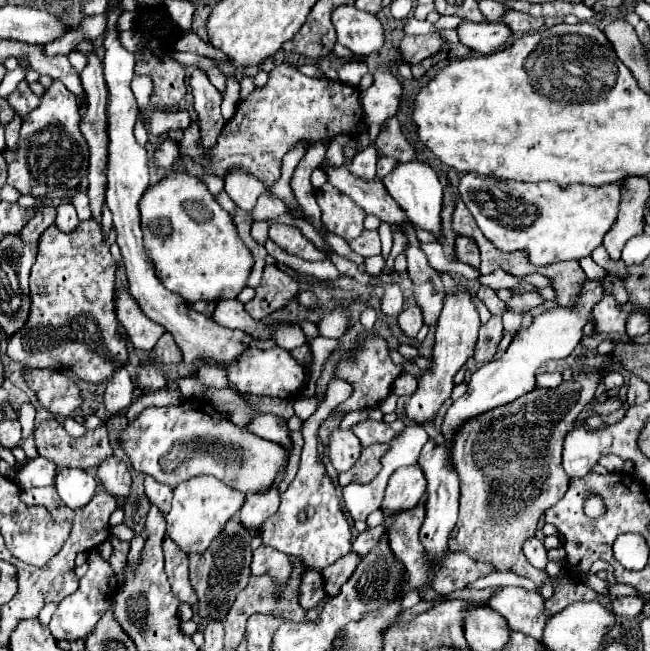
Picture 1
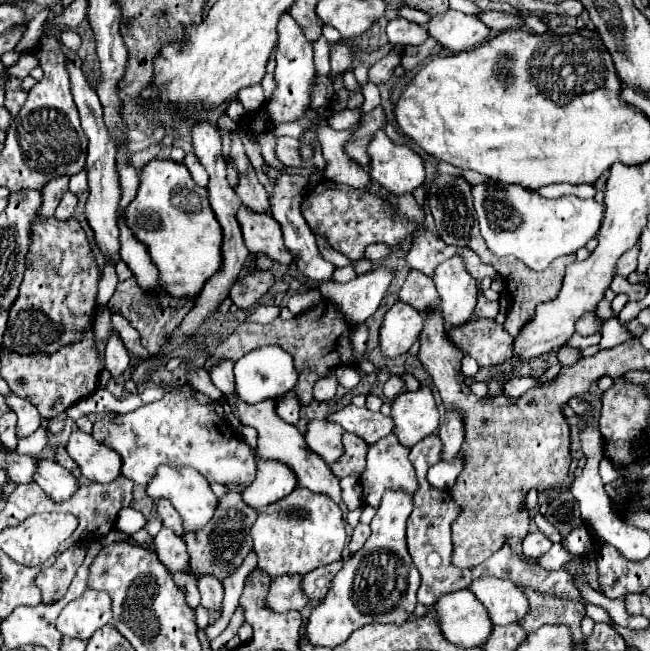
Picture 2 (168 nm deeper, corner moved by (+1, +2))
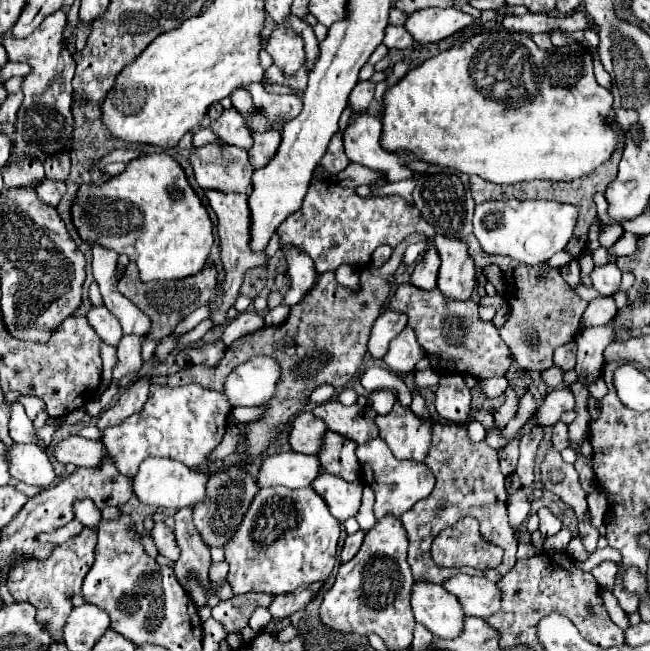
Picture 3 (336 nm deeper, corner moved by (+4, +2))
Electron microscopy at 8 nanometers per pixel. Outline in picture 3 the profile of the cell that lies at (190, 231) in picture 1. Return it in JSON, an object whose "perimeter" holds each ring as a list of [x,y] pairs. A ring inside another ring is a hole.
{"perimeter":[[[144,154],[138,160],[128,162],[126,170],[106,184],[84,184],[72,206],[72,220],[80,232],[80,238],[88,244],[102,244],[116,252],[126,254],[140,270],[144,282],[150,280],[182,280],[198,274],[208,260],[214,236],[212,220],[198,194],[188,184],[184,168],[168,154]]]}

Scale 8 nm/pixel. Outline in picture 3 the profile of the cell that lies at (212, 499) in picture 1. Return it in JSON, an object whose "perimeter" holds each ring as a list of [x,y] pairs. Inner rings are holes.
{"perimeter":[[[150,458],[144,460],[134,476],[134,492],[142,504],[150,506],[172,506],[172,508],[192,508],[206,498],[206,482],[210,474],[190,470],[182,462],[170,458]]]}

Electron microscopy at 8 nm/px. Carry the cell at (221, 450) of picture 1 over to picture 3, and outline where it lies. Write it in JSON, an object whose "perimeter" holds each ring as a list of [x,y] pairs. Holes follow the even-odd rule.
{"perimeter":[[[184,384],[184,386],[160,386],[148,398],[144,408],[122,424],[106,428],[102,432],[102,442],[106,446],[108,456],[116,464],[118,472],[132,478],[138,472],[138,466],[146,458],[172,458],[188,468],[208,466],[212,450],[222,442],[226,432],[230,404],[222,392],[206,390],[198,384]]]}

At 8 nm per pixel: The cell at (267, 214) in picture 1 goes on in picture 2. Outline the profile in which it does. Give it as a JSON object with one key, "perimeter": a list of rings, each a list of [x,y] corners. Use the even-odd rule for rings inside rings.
{"perimeter":[[[249,166],[247,174],[239,174],[239,182],[235,186],[237,196],[245,206],[249,206],[253,212],[265,212],[269,208],[269,198],[265,188],[259,184],[255,168]]]}

